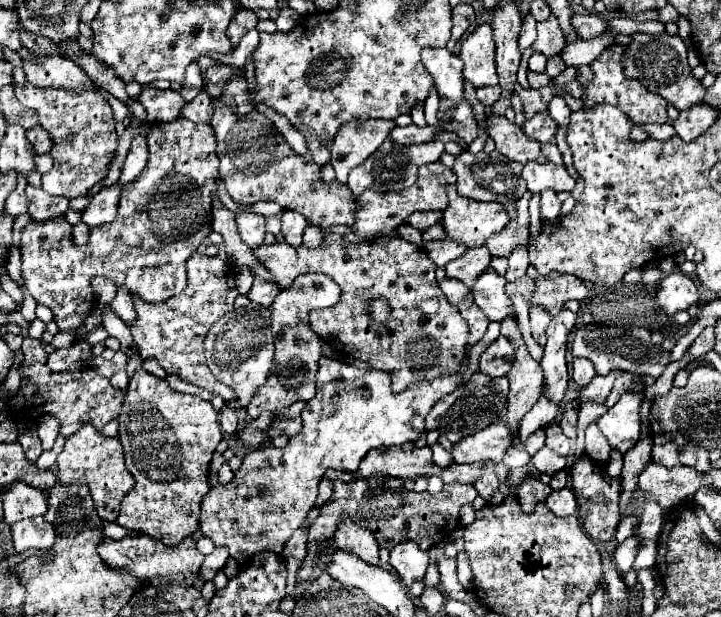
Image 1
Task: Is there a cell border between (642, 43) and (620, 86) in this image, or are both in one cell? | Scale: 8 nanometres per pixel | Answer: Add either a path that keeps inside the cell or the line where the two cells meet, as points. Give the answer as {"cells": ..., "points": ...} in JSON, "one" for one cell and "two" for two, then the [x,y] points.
{"cells":"two","points":[[626,46],[622,63],[625,76],[628,79],[639,80],[649,92],[664,98],[668,105]]}

